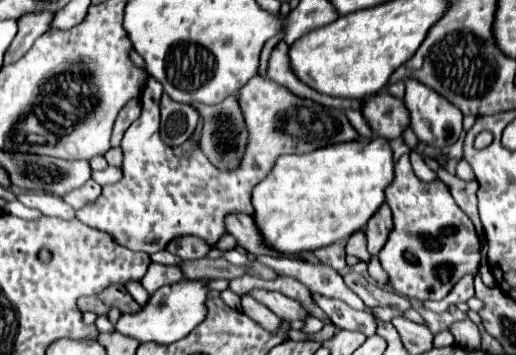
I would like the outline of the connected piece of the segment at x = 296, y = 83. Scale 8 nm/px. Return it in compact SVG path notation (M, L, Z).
M278 42L276 48L272 50L270 60L268 60L266 74L268 74L268 78L272 78L274 82L280 82L282 86L286 86L286 88L288 88L290 92L294 92L296 96L302 96L302 98L320 102L322 106L328 106L328 108L342 108L342 110L350 108L350 100L324 96L324 94L312 90L310 86L306 86L304 82L300 82L300 80L296 78L296 74L292 74L292 66L290 66L290 62L288 62L288 46L286 46L286 42Z

